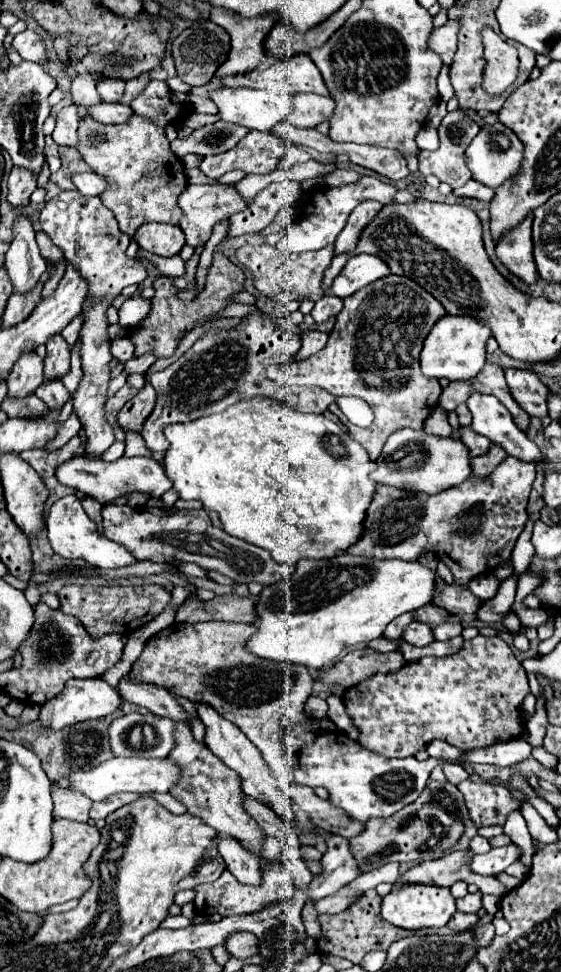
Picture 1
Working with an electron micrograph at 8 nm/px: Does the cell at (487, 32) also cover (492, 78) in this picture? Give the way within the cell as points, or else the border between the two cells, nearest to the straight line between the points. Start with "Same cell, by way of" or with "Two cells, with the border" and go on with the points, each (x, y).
Same cell, by way of (492, 55)

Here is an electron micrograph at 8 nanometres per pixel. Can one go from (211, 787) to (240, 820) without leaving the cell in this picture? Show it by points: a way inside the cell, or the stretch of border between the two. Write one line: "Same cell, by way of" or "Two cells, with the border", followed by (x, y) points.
Same cell, by way of (224, 805)

